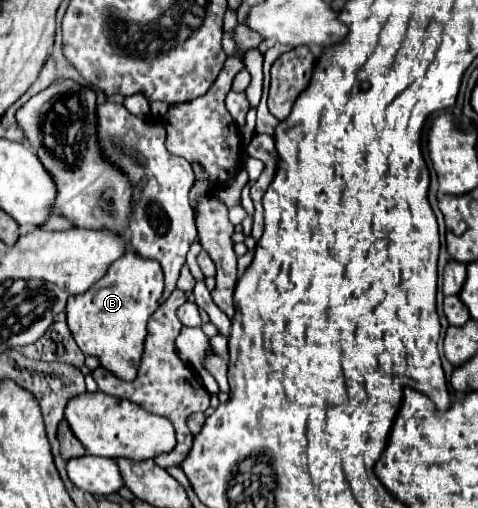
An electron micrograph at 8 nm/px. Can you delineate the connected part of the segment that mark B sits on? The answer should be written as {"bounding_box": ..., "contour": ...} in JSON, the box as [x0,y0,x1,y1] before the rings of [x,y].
{"bounding_box":[65,247,163,381],"contour":[[[127,247],[125,255],[113,261],[107,273],[87,293],[69,297],[65,313],[75,343],[85,355],[97,355],[101,365],[113,375],[125,381],[135,379],[147,337],[147,321],[159,307],[159,293],[163,293],[163,271],[159,263],[143,261],[139,253]]]}

